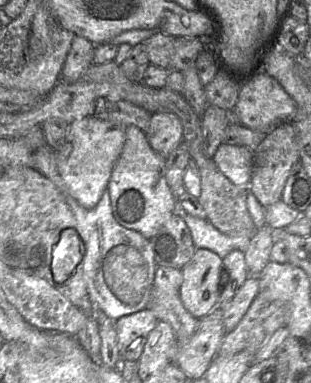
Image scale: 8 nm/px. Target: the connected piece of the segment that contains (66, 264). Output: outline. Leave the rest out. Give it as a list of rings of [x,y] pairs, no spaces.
[[[74,228],[64,229],[59,236],[58,241],[55,243],[52,250],[51,271],[53,275],[58,278],[62,278],[68,275],[75,266],[83,260],[84,257],[84,245]]]

